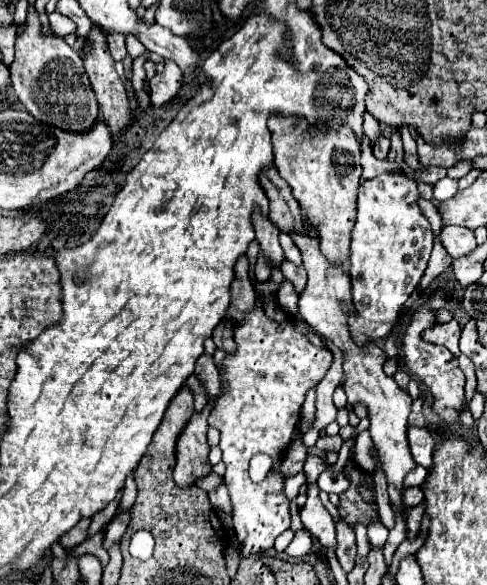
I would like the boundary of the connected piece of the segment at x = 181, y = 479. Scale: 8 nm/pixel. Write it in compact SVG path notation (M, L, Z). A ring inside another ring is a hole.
M212 403L206 405L200 413L194 413L182 433L176 441L176 467L174 467L174 481L178 487L194 485L198 477L204 477L212 471L208 463L208 443L206 443L206 431L208 431L208 413L212 409Z

